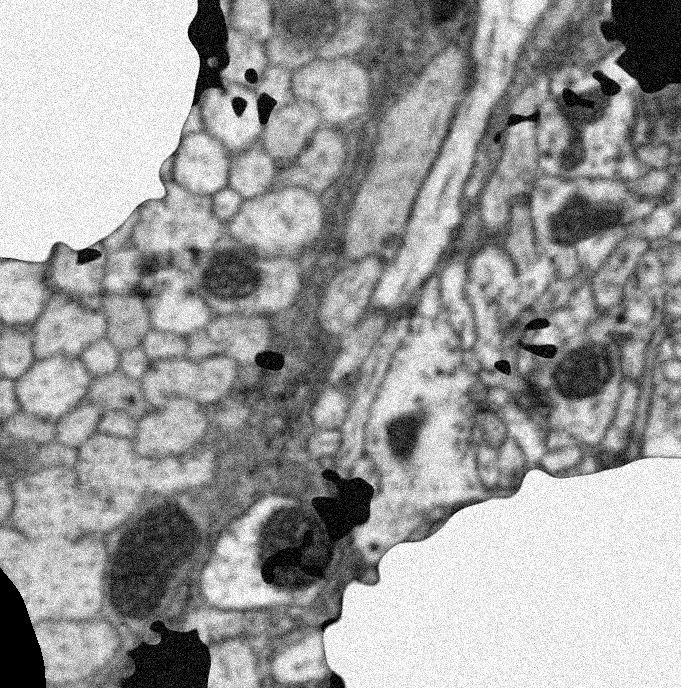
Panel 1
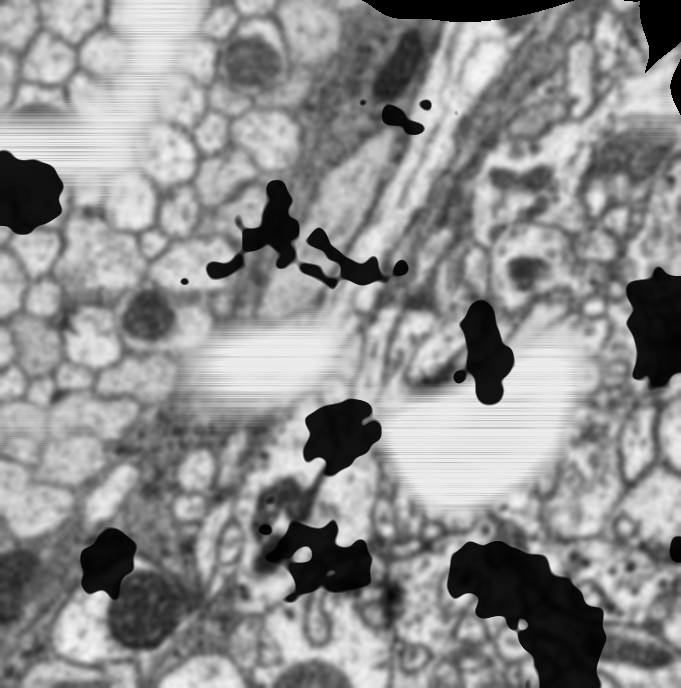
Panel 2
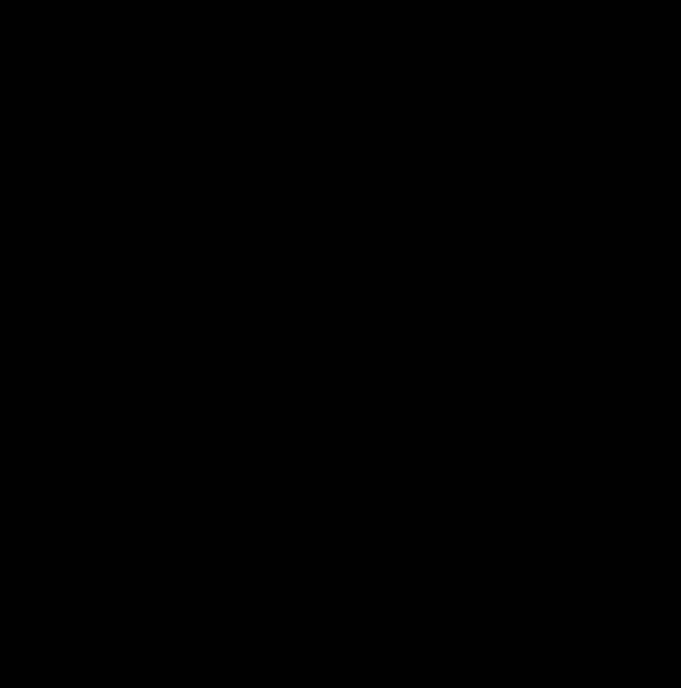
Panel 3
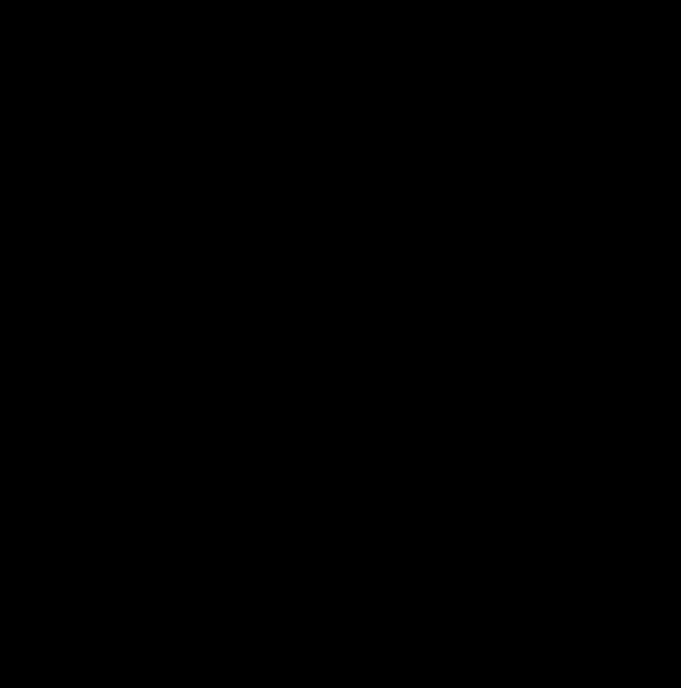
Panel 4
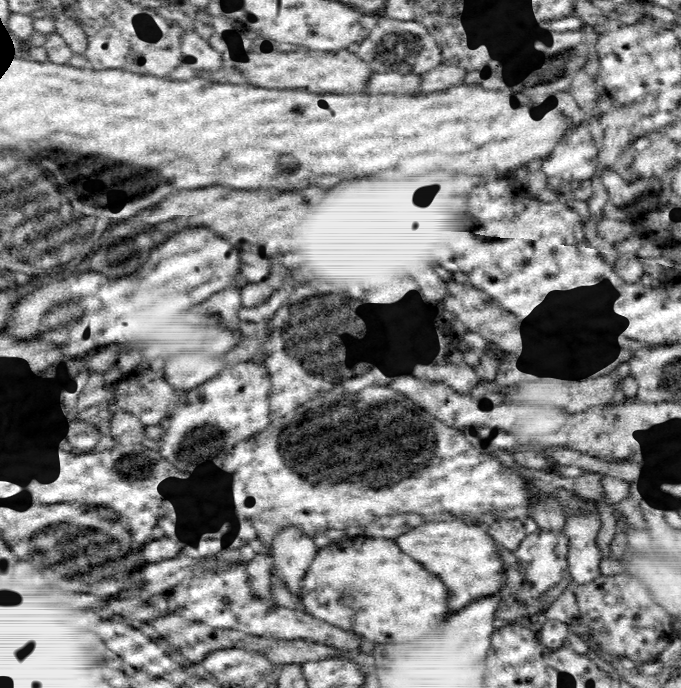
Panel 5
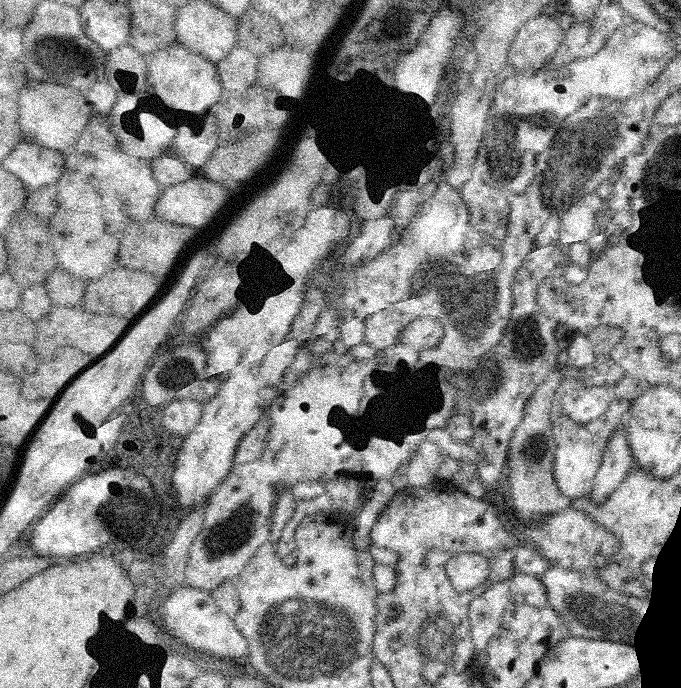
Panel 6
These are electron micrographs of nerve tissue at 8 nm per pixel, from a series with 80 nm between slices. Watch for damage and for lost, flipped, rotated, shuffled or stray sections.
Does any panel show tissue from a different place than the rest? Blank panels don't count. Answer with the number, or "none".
5

